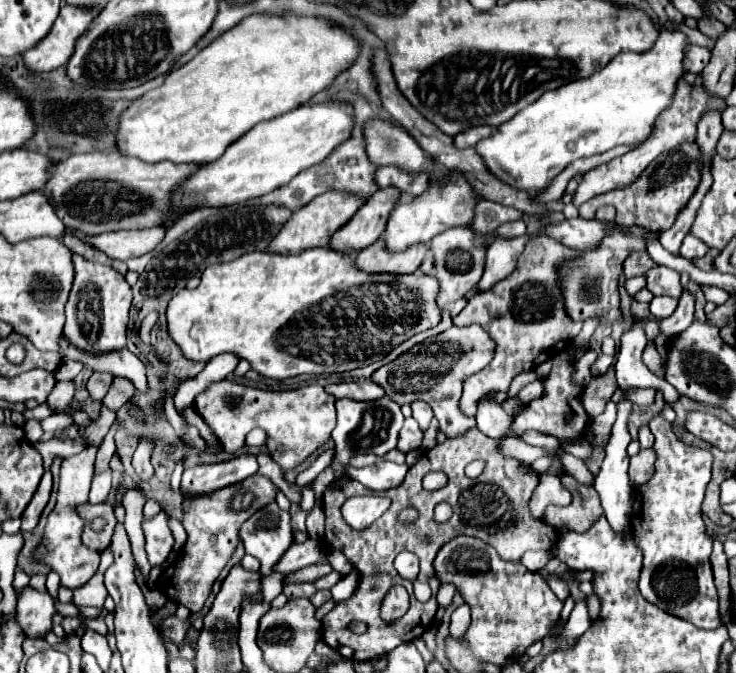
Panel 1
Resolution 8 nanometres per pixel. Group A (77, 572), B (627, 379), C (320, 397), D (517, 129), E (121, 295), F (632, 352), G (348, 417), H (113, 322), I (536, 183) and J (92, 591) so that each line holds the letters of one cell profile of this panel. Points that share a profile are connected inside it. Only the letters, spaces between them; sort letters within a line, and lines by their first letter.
A
B F
C
D I
E H
G
J

